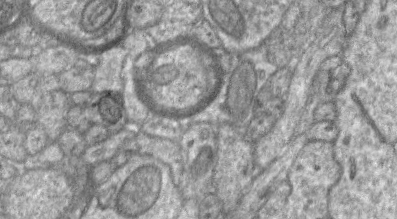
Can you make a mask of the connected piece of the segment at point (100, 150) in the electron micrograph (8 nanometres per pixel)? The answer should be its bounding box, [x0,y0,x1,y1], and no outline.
[81,122,141,167]

